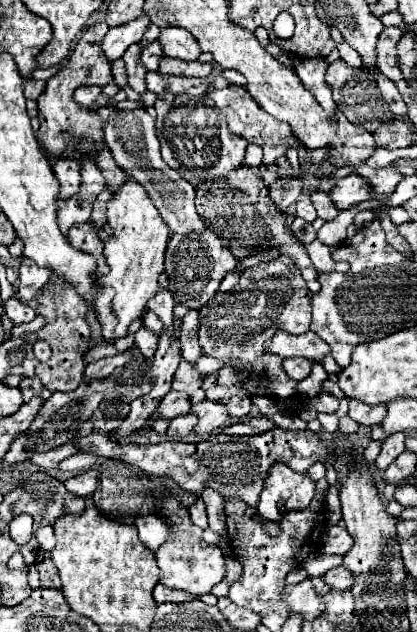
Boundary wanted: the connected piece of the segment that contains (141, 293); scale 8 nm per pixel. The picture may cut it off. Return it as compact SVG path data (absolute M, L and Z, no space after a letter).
M129 176L121 188L113 190L111 202L107 204L107 216L109 216L111 228L117 232L117 238L109 238L105 242L103 254L107 258L111 272L107 276L101 276L99 284L111 286L115 290L113 310L115 310L115 316L119 318L119 324L115 326L115 338L121 338L127 334L129 324L141 318L143 308L147 306L147 300L153 298L159 290L157 280L163 272L163 258L165 258L165 246L169 240L169 228L163 222L159 210L153 206L147 190L143 190Z

